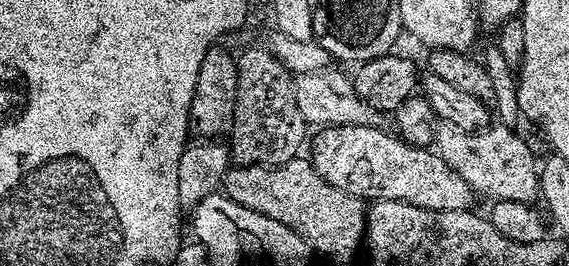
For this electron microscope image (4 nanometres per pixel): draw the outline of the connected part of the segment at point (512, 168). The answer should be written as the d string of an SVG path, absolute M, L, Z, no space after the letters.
M493 123L484 129L470 131L458 125L438 124L435 129L435 151L472 186L474 192L483 192L488 199L515 203L538 200L538 158L533 158L528 143L505 125Z

